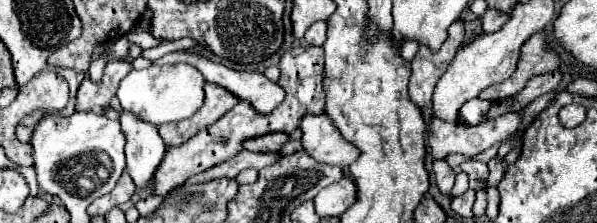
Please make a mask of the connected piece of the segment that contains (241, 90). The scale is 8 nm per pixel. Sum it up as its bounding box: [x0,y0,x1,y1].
[154,51,286,115]

